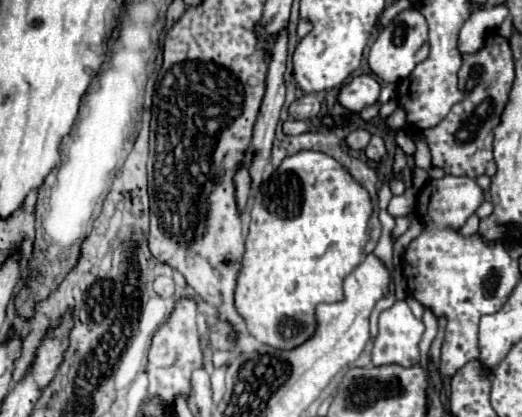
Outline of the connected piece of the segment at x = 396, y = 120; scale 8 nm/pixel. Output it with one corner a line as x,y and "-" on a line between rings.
398,108
398,110
394,110
390,116
388,116
388,120
386,120
386,124
392,128
392,130
398,130
398,128
404,128
406,126
406,112
402,110
402,108

